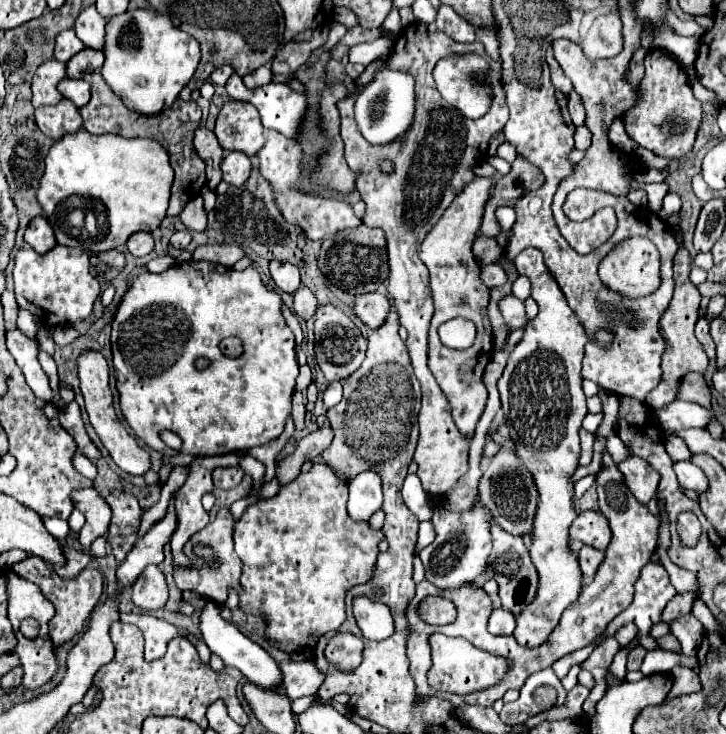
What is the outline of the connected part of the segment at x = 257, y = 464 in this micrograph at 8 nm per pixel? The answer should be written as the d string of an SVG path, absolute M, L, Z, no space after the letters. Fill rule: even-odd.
M246 454L244 458L240 458L238 466L240 466L246 474L250 474L250 476L254 478L254 490L258 490L258 488L263 485L265 466L260 462L260 460L256 460L254 456Z

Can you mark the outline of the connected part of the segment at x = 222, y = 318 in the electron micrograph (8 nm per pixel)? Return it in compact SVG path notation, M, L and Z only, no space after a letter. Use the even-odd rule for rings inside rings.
M182 262L182 264L174 264L172 268L168 268L162 274L152 274L152 272L144 272L140 274L130 290L126 292L126 296L122 298L118 312L114 316L112 322L112 354L114 354L114 374L116 374L116 388L120 392L120 408L122 414L128 422L128 426L134 430L134 434L152 450L170 456L174 454L158 436L158 432L162 428L168 428L172 432L176 432L182 438L182 454L194 454L194 456L216 456L216 454L228 454L228 452L238 452L238 450L250 450L254 446L262 446L268 444L270 440L278 438L284 430L286 418L290 414L290 400L294 394L294 386L296 386L296 376L298 376L298 360L296 360L296 350L294 350L294 334L292 330L286 326L286 320L282 316L282 298L274 292L268 290L262 280L260 274L256 272L256 268L248 266L246 270L238 272L234 268L226 268L222 264L214 264L214 262ZM228 336L238 336L244 344L244 354L240 358L226 358L218 344L220 340L228 338ZM198 356L212 356L212 364L206 370L196 370L194 360Z

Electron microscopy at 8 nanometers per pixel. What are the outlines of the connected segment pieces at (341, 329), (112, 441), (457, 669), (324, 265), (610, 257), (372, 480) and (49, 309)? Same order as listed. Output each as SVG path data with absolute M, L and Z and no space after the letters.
M332 304L320 306L316 310L314 334L316 334L316 360L328 382L344 380L360 368L366 354L366 338L362 336L360 328L342 310L334 308Z
M84 352L78 358L78 374L80 374L80 388L86 400L86 412L90 416L90 424L94 426L96 434L100 436L104 448L110 452L112 460L128 474L132 476L144 476L152 462L150 462L150 454L136 442L136 438L132 434L128 434L126 428L122 428L116 412L114 412L114 404L112 404L112 390L110 390L110 372L108 372L108 362L104 360L104 356L100 352Z
M434 633L428 638L428 644L431 648L432 668L428 670L427 677L434 690L456 692L456 694L484 690L500 682L500 678L508 670L508 662L472 646L468 640L462 640L460 637L448 637L442 633Z
M360 224L358 228L350 228L338 232L332 238L326 238L318 254L318 270L332 286L352 296L378 290L380 282L388 278L388 254L384 232L380 228L368 228Z
M635 236L614 246L600 264L600 278L618 294L628 298L646 296L660 285L660 255L656 246L646 237Z
M366 470L350 480L348 512L356 520L368 520L382 506L382 478L376 470Z
M22 246L16 256L14 256L14 270L12 270L12 278L14 278L14 294L16 294L16 302L30 310L32 314L36 314L36 308L44 310L46 316L56 324L76 324L80 320L84 320L90 312L92 312L92 304L100 294L100 284L96 282L96 278L90 276L90 260L86 256L83 248L68 248L68 246L54 246L50 252L46 254L38 254L36 250L32 250L30 246Z

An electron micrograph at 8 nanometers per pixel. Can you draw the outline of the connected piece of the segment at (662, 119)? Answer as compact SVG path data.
M650 50L644 60L646 76L640 82L640 100L638 104L622 118L626 132L638 146L652 150L664 158L682 158L690 152L696 132L702 120L700 102L694 98L690 82L682 66L668 58L662 50Z

